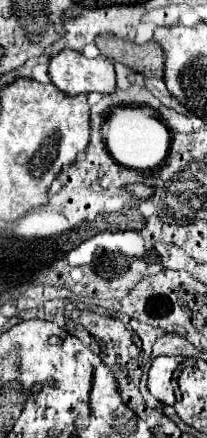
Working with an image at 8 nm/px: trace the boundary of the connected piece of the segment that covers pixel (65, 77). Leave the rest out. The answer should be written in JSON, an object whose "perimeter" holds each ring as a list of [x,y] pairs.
{"perimeter":[[[63,50],[49,62],[51,82],[65,94],[113,94],[115,92],[115,68],[105,56],[85,58],[79,52]]]}

